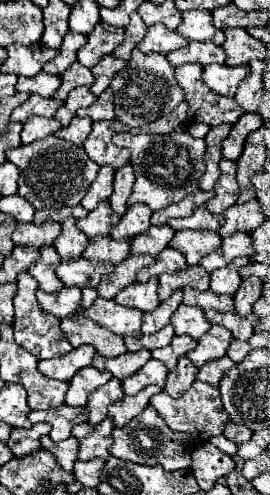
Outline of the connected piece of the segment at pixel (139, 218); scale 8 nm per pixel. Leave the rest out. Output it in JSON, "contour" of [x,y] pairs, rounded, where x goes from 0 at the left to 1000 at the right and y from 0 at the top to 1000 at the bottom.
{"contour":[[[530,410],[485,414],[470,422],[470,430],[448,438],[441,455],[419,459],[411,479],[426,479],[426,483],[493,483],[493,479],[537,471],[559,459],[559,451],[552,451],[559,430],[567,426],[544,422],[544,414],[530,414]]]}

